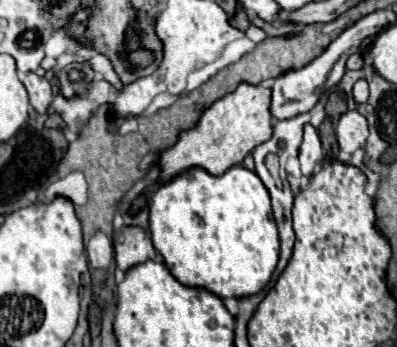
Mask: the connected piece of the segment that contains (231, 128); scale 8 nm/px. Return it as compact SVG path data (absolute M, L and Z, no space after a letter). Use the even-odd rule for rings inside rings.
M239 84L231 94L209 106L199 124L179 134L179 142L161 154L161 180L167 182L181 170L191 166L205 168L213 176L225 174L229 168L243 162L243 158L273 136L271 88L263 84Z

